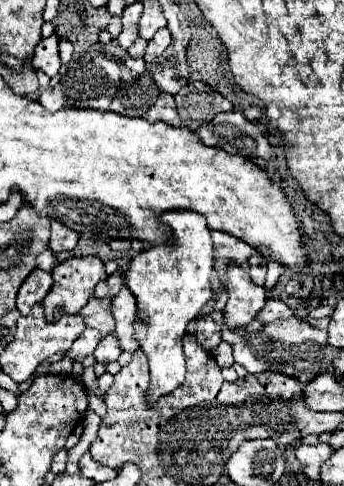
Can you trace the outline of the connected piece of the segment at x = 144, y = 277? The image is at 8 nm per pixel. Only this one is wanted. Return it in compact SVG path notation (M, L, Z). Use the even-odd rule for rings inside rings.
M189 209L165 211L159 215L159 223L171 227L173 237L157 247L139 251L139 255L131 259L127 271L127 287L137 297L139 307L135 321L135 339L149 359L149 403L155 403L161 395L171 393L185 381L181 337L187 331L187 323L195 319L201 307L211 299L209 277L213 271L213 241L201 213Z

